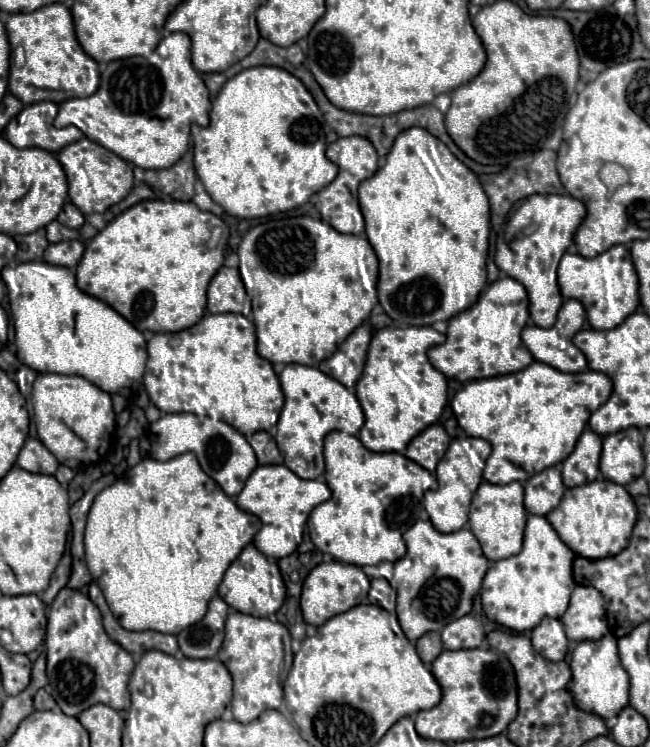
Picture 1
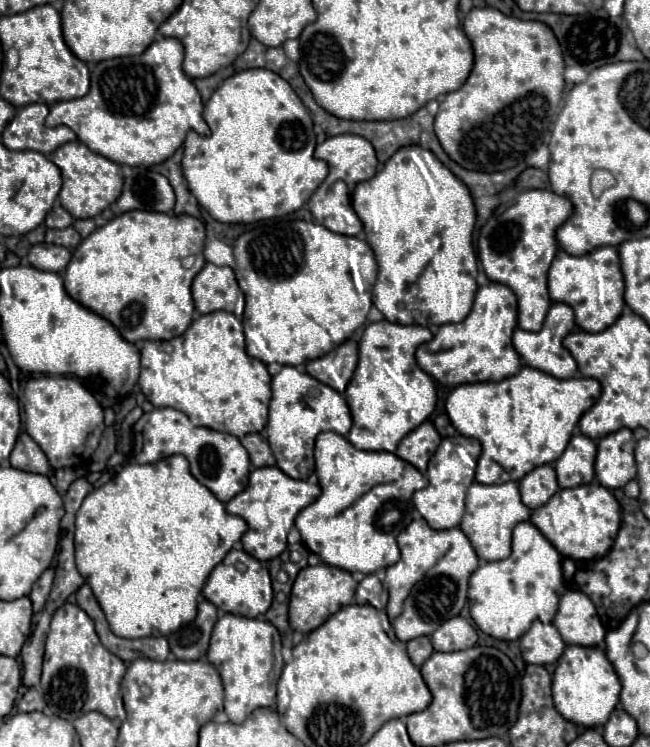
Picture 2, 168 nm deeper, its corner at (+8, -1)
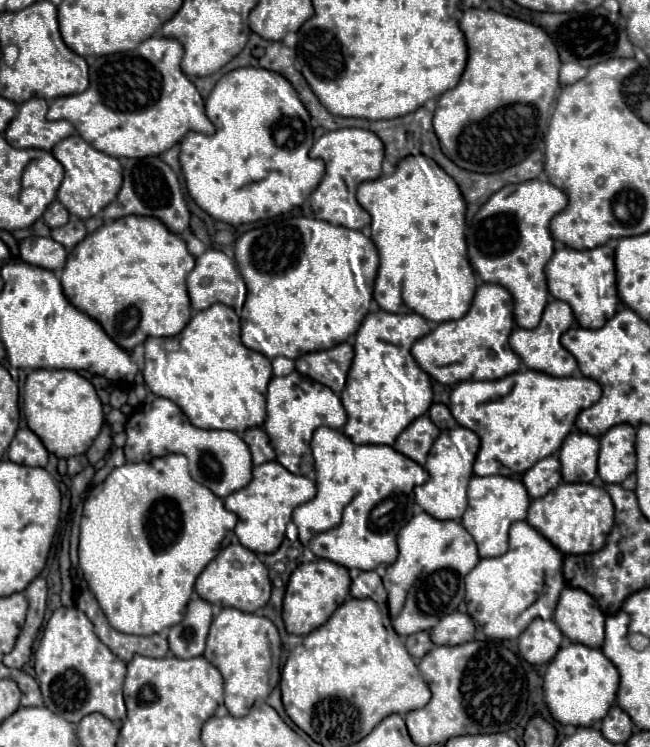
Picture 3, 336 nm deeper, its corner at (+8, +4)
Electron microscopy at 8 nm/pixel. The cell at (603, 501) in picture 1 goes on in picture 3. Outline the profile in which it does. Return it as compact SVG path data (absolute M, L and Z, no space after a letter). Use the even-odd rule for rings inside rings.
M560 483L548 495L530 503L526 521L562 553L596 553L614 525L614 503L598 483Z

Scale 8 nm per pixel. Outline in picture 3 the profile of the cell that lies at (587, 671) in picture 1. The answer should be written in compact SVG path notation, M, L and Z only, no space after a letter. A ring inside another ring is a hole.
M570 643L558 651L544 675L544 697L554 721L576 727L590 727L600 723L612 707L618 691L620 675L616 667L604 657L600 649L582 643Z

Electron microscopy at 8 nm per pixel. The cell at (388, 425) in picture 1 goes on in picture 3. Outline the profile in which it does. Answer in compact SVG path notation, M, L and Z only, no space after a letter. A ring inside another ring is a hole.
M368 313L366 319L362 321L356 341L354 341L354 361L348 371L346 387L342 391L342 405L348 413L348 423L344 425L344 435L352 439L354 444L376 444L376 445L394 445L396 437L410 425L410 421L422 417L430 405L432 405L432 383L426 371L418 367L414 361L410 349L416 339L424 337L430 333L430 327L424 317L416 313L406 313L406 315L396 315L396 313Z

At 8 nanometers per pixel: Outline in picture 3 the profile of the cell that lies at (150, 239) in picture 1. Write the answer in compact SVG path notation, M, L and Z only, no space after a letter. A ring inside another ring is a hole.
M126 215L98 227L84 241L80 241L72 257L66 261L60 281L64 295L74 307L96 319L122 349L132 351L150 335L172 337L186 327L186 323L190 321L190 297L186 291L186 277L194 269L194 265L196 259L188 251L186 241L180 235L172 233L162 221L158 221L156 217Z

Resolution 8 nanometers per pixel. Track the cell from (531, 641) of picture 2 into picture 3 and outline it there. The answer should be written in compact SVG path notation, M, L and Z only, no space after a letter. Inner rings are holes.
M534 619L526 627L526 631L518 637L520 655L532 665L542 665L552 661L560 645L562 645L560 629L556 627L554 621L544 621L544 619Z

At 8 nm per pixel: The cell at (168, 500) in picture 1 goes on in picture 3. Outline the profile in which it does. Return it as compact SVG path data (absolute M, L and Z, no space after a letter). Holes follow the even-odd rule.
M172 453L172 455L164 455L164 457L156 457L152 461L142 461L142 463L126 463L122 467L116 467L104 483L96 485L90 493L90 497L84 503L84 513L82 513L82 521L80 521L80 545L78 545L78 555L80 555L80 571L84 575L84 581L88 583L90 591L94 593L96 601L102 605L102 611L106 613L106 619L110 621L110 625L114 625L114 629L118 629L120 633L134 633L134 635L154 635L154 633L162 633L164 629L176 625L178 621L182 621L184 613L186 613L186 605L190 601L190 595L194 591L194 583L198 579L198 575L202 573L202 569L226 547L230 545L230 533L234 531L238 523L238 515L230 513L222 499L216 497L210 489L206 489L202 483L194 481L188 473L188 459L180 453Z

